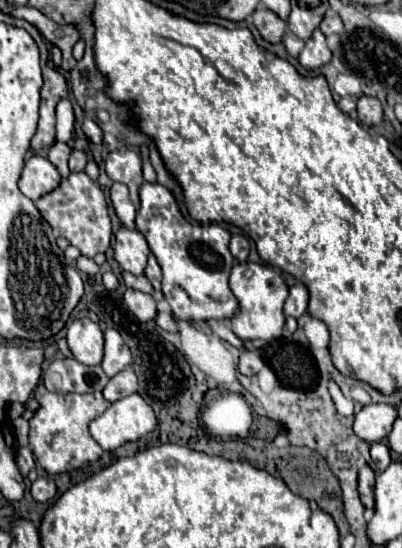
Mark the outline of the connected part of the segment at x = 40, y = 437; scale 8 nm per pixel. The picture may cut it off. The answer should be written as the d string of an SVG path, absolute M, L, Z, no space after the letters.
M43 384L37 386L35 390L35 400L39 402L39 410L33 414L29 420L31 430L29 430L29 444L33 448L35 458L39 464L49 472L49 474L59 474L67 472L73 468L83 466L85 462L93 462L101 458L103 448L91 438L87 426L93 418L103 414L107 406L111 406L109 400L101 392L91 392L91 394L57 394L49 392Z

